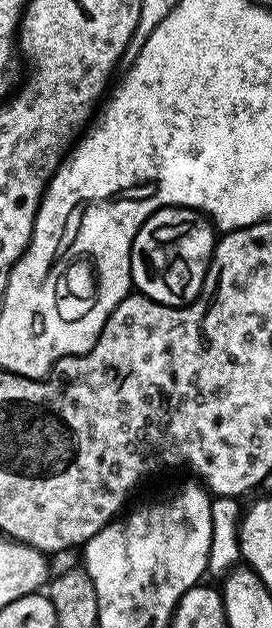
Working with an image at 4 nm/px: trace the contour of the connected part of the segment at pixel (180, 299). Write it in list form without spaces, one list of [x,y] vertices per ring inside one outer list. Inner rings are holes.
[[[164,207],[135,233],[129,256],[133,287],[165,307],[185,307],[196,299],[213,260],[215,228],[202,212],[191,207]]]

